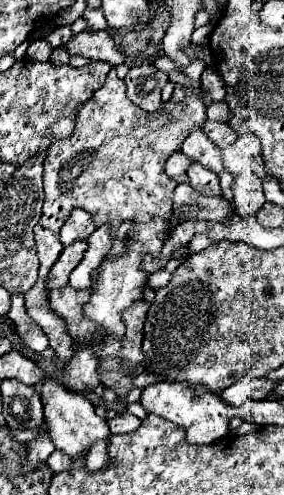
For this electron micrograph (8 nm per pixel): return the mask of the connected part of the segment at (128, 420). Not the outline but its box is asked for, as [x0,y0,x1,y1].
[109,413,141,435]

